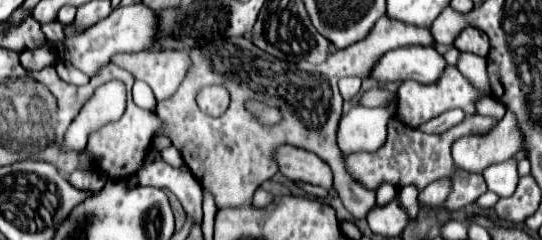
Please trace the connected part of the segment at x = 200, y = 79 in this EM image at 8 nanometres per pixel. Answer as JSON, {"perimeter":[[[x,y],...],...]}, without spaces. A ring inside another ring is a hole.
{"perimeter":[[[387,16],[375,24],[367,38],[333,52],[317,66],[309,62],[293,64],[277,60],[243,36],[211,40],[209,44],[187,50],[191,66],[185,80],[169,100],[157,104],[155,114],[163,122],[157,136],[167,136],[173,142],[203,190],[213,194],[217,208],[243,206],[245,202],[251,202],[257,186],[277,172],[277,164],[273,160],[275,148],[287,142],[323,158],[333,172],[333,188],[337,190],[343,206],[355,220],[365,218],[365,212],[375,204],[375,192],[361,186],[361,182],[347,172],[345,156],[337,146],[337,126],[343,112],[343,98],[337,82],[339,78],[348,76],[362,80],[368,78],[375,60],[379,60],[383,52],[411,44],[433,46],[433,36],[427,28],[401,24]],[[209,84],[219,84],[231,94],[231,104],[219,118],[203,114],[195,102],[197,90]],[[249,100],[277,108],[281,112],[281,120],[273,126],[257,122],[257,118],[245,108]]]}

